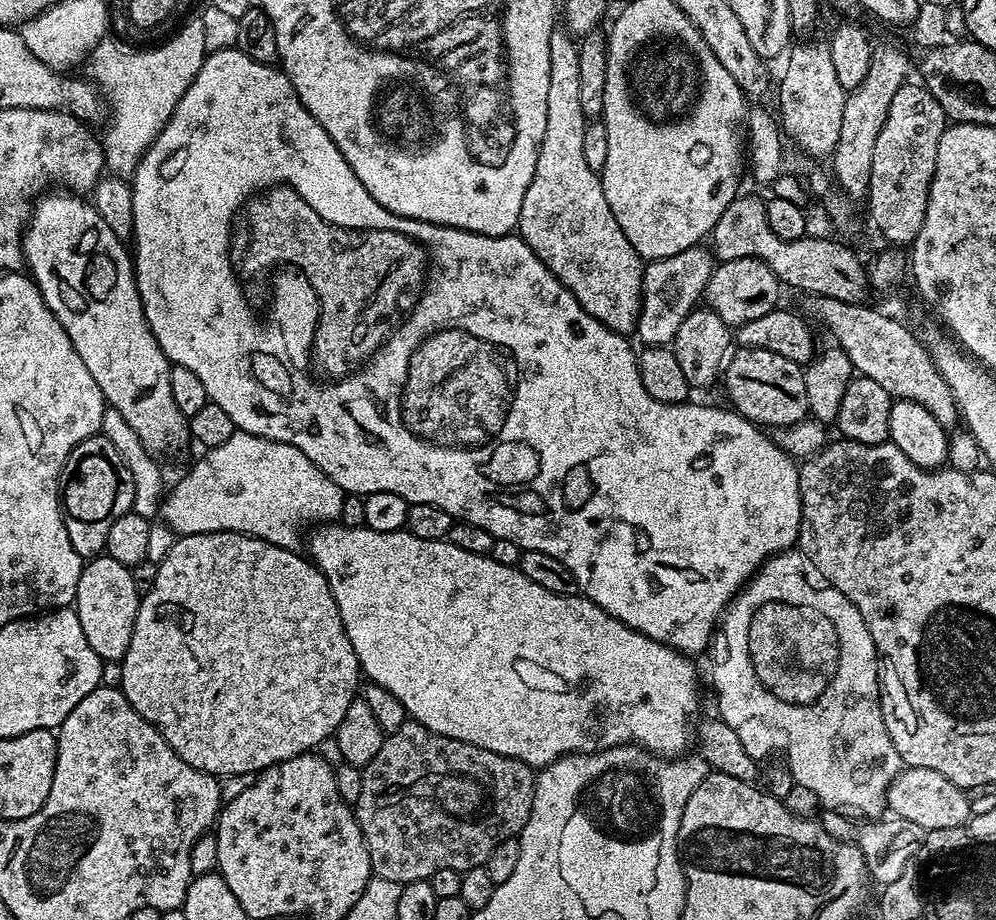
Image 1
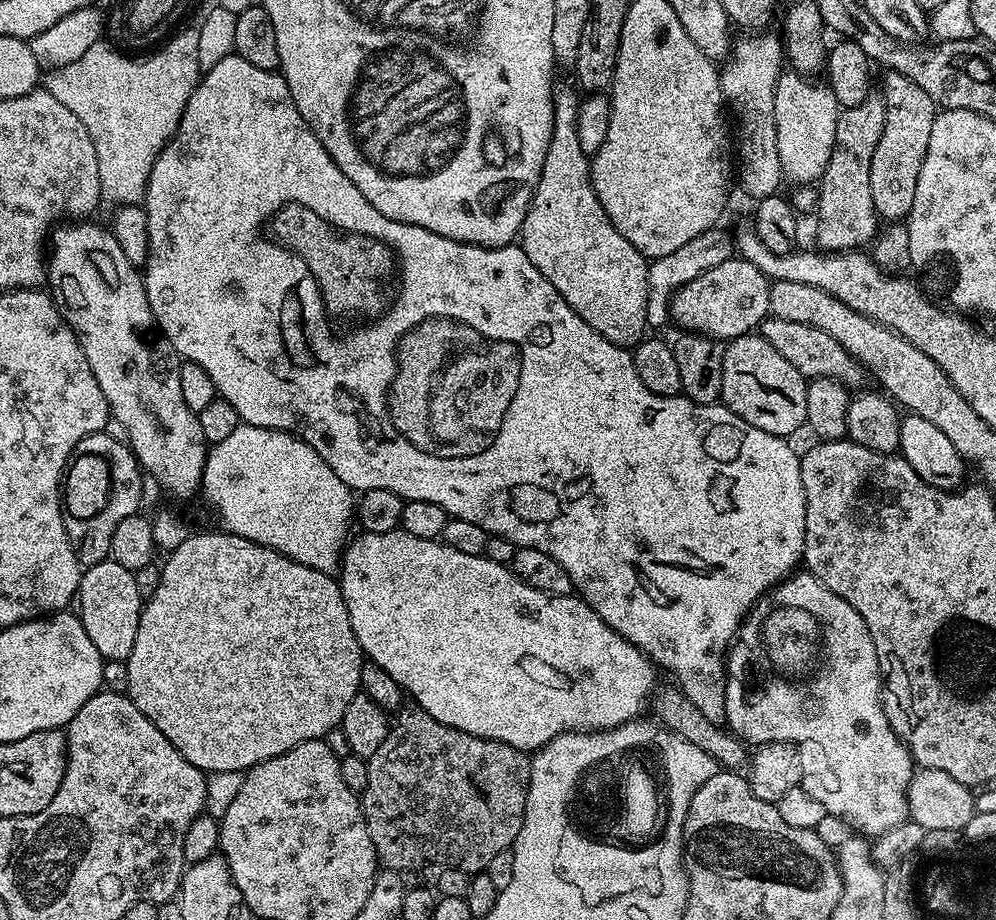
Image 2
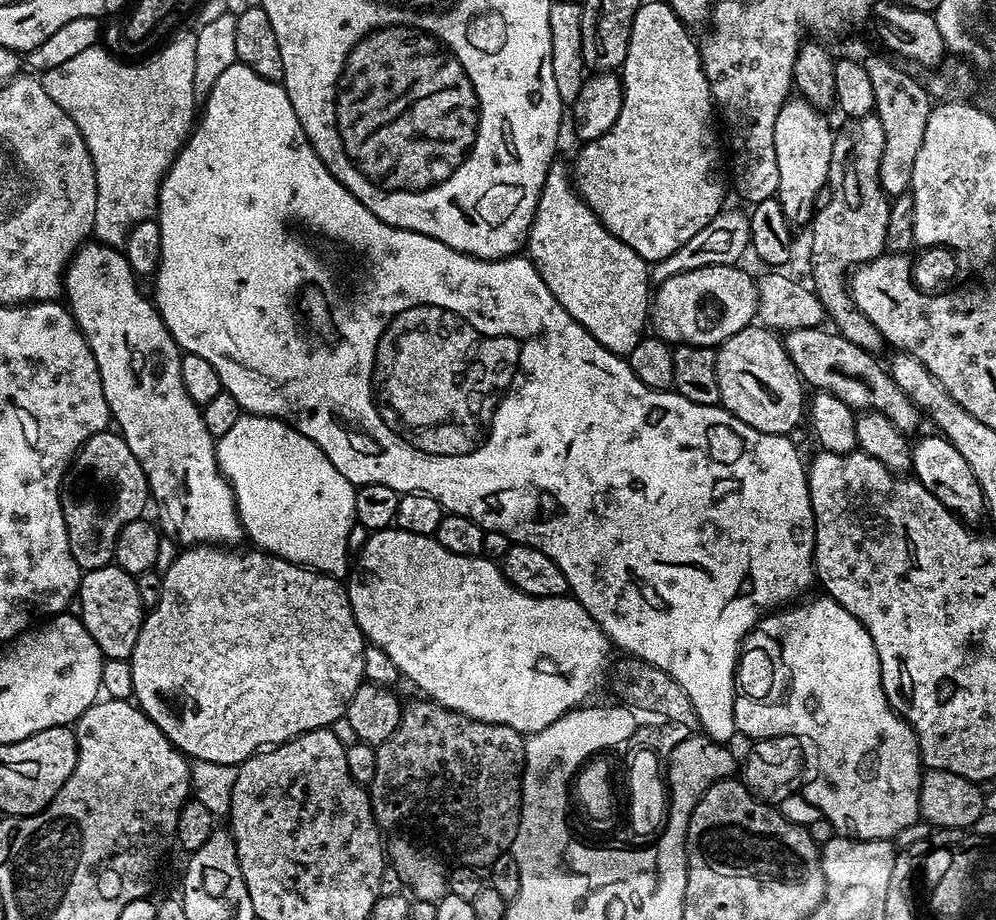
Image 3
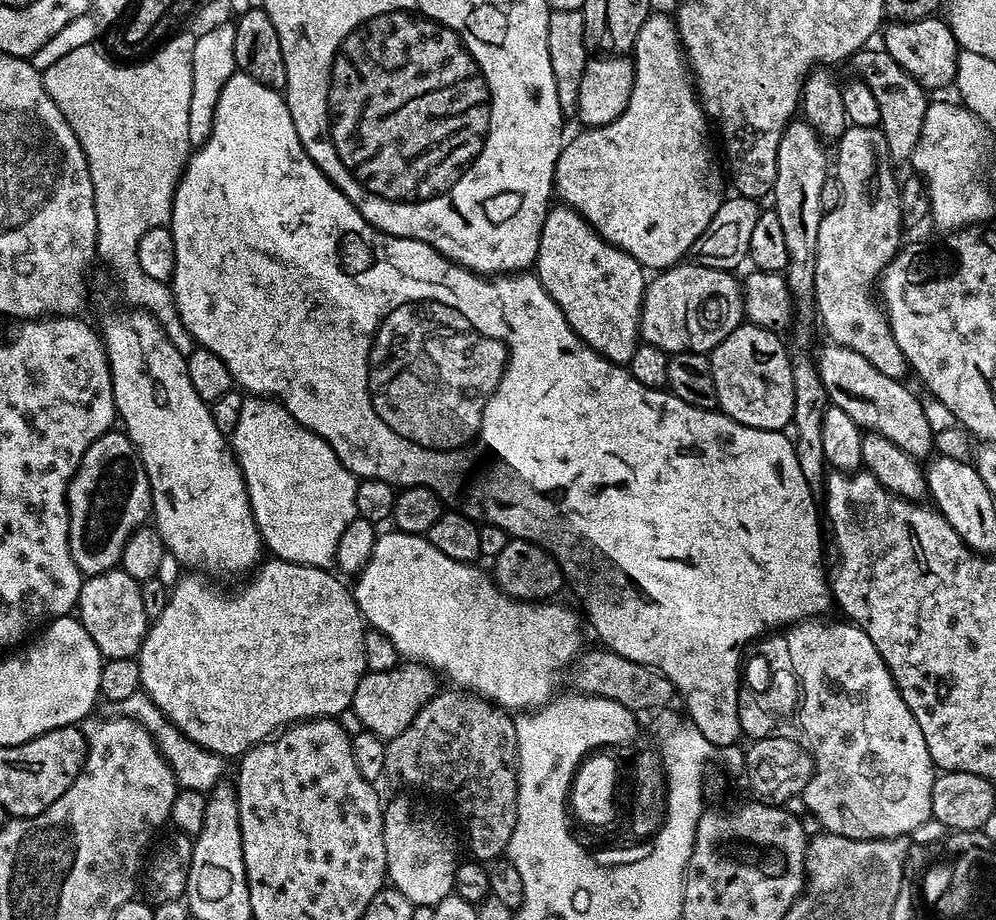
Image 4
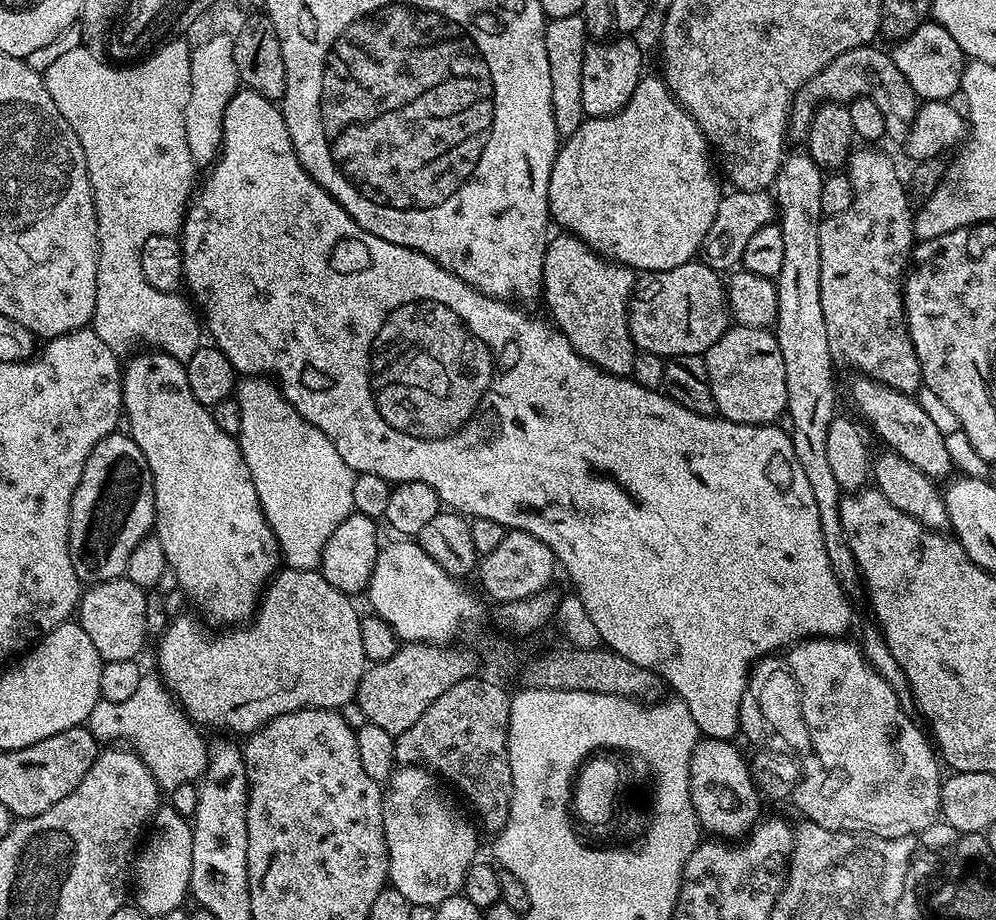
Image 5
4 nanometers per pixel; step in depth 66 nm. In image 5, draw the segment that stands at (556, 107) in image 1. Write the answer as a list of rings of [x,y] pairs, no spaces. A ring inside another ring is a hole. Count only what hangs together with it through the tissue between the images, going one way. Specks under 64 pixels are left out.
[[[553,235],[549,239],[544,259],[542,300],[543,303],[548,303],[548,308],[552,311],[551,323],[564,335],[566,342],[570,342],[573,350],[586,358],[586,362],[615,376],[631,377],[638,349],[632,341],[628,325],[628,302],[632,299],[632,293],[638,283],[637,273],[624,264],[600,256],[574,235],[560,235],[564,236]]]

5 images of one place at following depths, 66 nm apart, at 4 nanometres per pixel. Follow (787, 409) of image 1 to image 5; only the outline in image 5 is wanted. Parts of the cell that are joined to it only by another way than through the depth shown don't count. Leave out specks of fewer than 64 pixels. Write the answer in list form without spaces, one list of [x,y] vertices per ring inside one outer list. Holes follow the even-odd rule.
[[[736,324],[729,326],[710,346],[703,352],[706,374],[710,378],[710,390],[714,394],[717,413],[723,419],[732,420],[736,424],[762,424],[772,426],[776,420],[785,415],[788,407],[788,395],[786,394],[786,366],[782,366],[782,350],[778,350],[778,342],[775,335],[767,328],[751,328]]]

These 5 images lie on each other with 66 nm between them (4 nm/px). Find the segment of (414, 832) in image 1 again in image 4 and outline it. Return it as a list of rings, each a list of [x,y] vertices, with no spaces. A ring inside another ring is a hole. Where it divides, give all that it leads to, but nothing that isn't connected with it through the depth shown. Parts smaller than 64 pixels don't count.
[[[464,690],[448,691],[452,692],[441,691],[428,700],[414,722],[410,722],[410,726],[406,726],[402,734],[387,741],[384,776],[393,776],[398,783],[405,784],[408,788],[421,788],[424,792],[433,792],[434,795],[449,800],[453,810],[460,815],[468,848],[473,852],[469,853],[477,861],[491,862],[507,853],[518,818],[516,722],[505,709],[497,708],[491,700]]]

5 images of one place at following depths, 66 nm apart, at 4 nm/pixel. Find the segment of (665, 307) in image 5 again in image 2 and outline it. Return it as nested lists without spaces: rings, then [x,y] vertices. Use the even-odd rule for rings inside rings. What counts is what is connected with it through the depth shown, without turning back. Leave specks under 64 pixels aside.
[[[733,258],[677,288],[670,301],[670,320],[680,330],[710,336],[721,342],[734,336],[747,336],[759,329],[760,323],[769,315],[771,289],[768,277],[754,266],[754,262]]]

